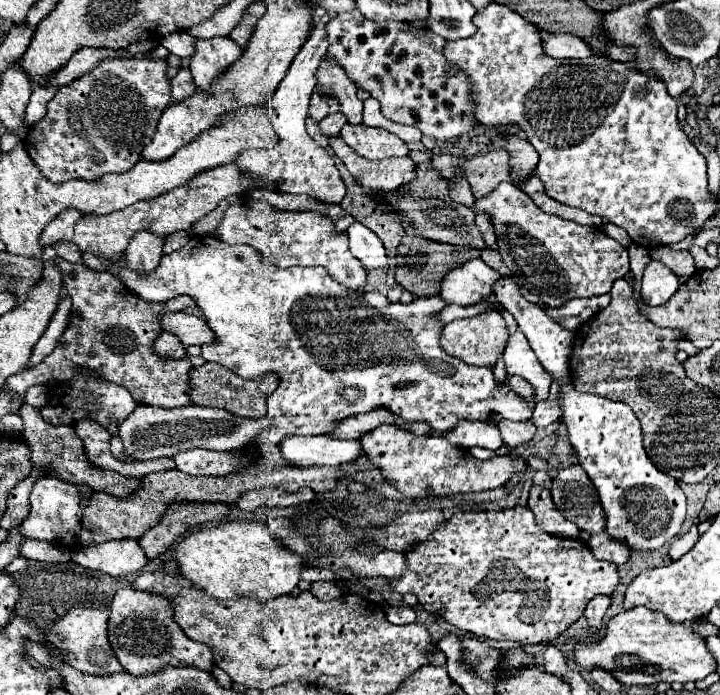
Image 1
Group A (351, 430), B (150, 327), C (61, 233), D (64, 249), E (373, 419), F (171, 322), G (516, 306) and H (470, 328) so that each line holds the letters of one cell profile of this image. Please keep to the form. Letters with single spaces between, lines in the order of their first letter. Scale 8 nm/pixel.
A E
B
C
D
F
G
H

